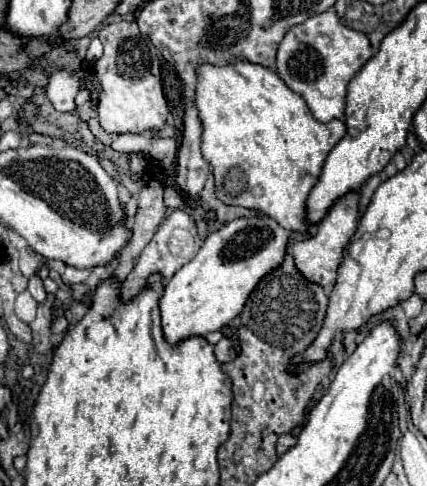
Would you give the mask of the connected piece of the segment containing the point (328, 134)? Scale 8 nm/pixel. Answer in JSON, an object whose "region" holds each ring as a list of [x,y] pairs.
{"region":[[[236,60],[224,66],[198,64],[194,104],[202,122],[202,156],[210,164],[216,180],[216,198],[228,206],[260,210],[288,231],[306,232],[304,215],[308,192],[316,184],[328,152],[346,134],[344,122],[318,122],[306,100],[292,92],[274,70],[248,60]]]}

